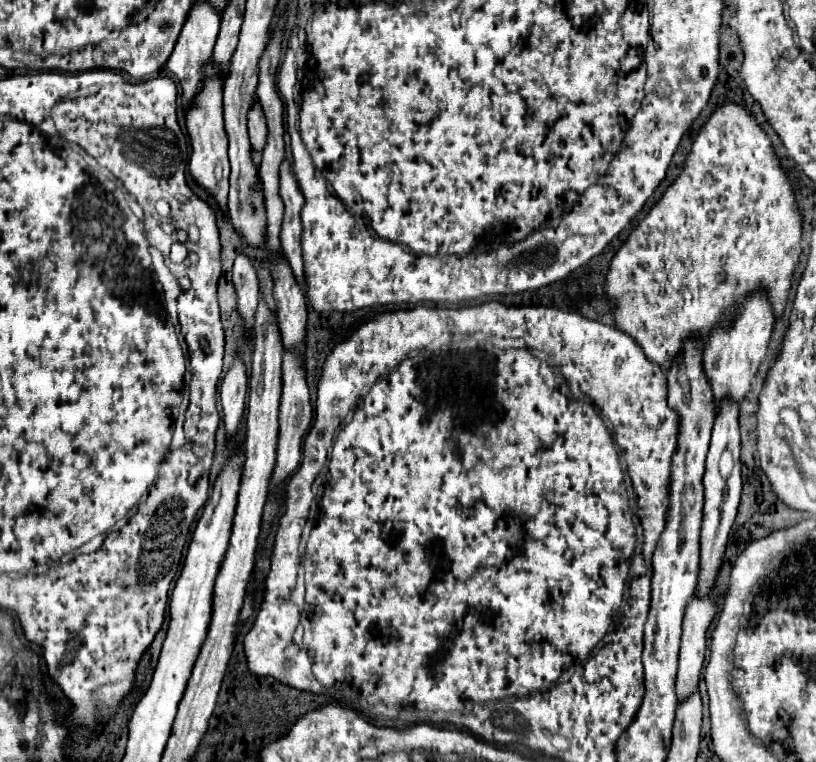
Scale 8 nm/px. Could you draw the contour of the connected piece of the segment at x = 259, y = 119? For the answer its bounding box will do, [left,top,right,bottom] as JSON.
[248,102,266,150]

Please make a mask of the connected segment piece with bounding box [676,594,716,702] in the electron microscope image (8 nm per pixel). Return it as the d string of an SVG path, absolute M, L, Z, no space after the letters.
M712 594L706 598L692 596L682 626L682 646L680 646L680 664L678 664L678 680L676 680L676 696L678 702L692 696L698 690L700 670L706 654L706 630L710 626L712 616L716 614L716 606L712 602Z

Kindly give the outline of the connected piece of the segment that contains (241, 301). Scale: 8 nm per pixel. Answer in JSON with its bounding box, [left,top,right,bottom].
[232,252,258,330]

